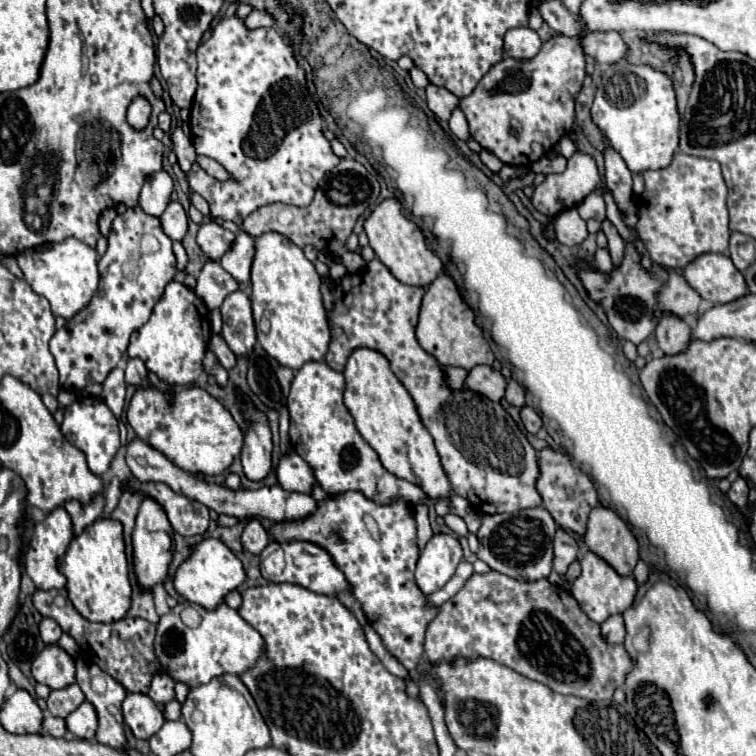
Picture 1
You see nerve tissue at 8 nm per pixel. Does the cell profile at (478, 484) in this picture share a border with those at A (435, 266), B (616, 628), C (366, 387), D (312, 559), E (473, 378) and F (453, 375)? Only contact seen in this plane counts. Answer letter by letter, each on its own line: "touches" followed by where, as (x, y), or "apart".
A: touches (395, 276)
B: apart
C: touches (413, 403)
D: apart
E: touches (481, 395)
F: touches (447, 384)

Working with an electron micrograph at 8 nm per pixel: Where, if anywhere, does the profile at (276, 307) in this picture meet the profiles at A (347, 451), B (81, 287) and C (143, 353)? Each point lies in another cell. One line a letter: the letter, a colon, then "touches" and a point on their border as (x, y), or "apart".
A: touches (309, 361)
B: apart
C: apart

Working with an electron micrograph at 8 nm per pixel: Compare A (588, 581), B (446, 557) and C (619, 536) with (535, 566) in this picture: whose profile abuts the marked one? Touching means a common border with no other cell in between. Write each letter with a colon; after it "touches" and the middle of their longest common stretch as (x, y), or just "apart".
A: apart
B: apart
C: apart

